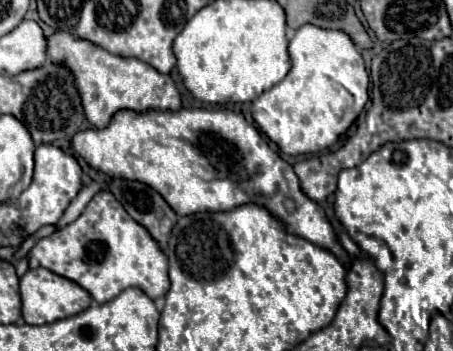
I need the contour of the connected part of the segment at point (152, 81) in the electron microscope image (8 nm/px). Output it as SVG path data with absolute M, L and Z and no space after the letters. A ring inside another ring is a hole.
M58 31L48 39L48 55L54 63L66 65L74 77L82 97L86 119L96 127L108 127L110 119L122 111L178 111L182 107L180 93L170 75L156 71L152 65L132 59L132 57L118 57L102 47L96 47L84 39L78 39L70 31Z

